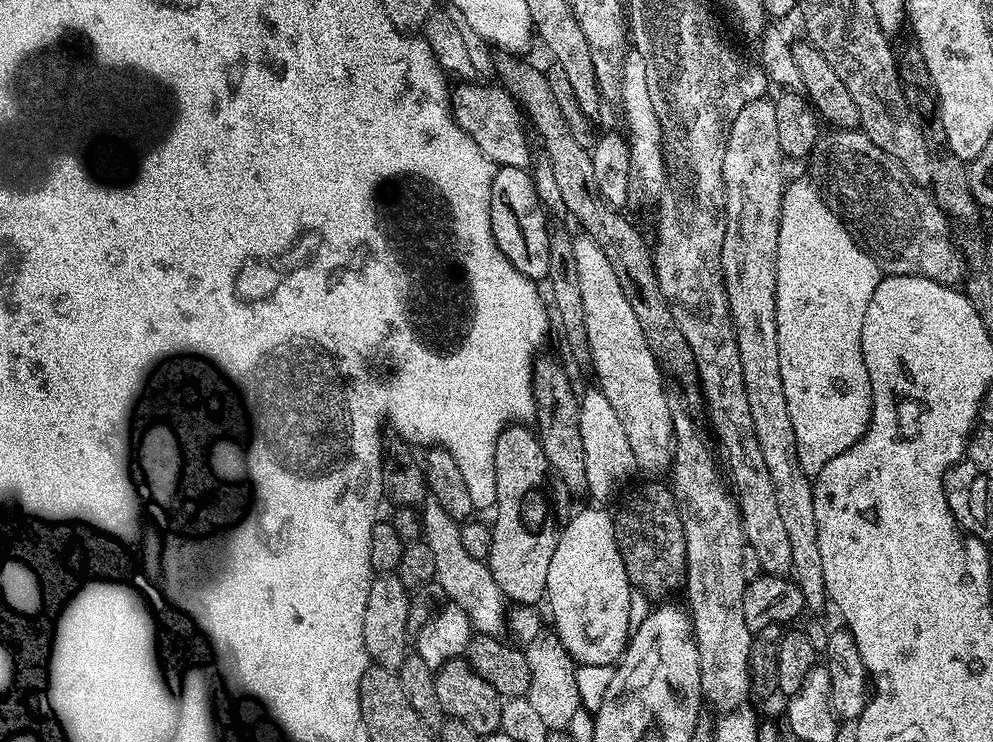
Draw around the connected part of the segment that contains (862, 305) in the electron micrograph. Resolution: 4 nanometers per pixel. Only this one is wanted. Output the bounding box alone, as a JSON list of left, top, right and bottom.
[776,179,882,474]

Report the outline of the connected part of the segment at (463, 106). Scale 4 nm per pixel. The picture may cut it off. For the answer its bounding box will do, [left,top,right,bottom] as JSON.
[450,82,528,168]

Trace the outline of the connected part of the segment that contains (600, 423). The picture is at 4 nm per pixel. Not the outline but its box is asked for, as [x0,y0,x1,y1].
[579,386,637,502]

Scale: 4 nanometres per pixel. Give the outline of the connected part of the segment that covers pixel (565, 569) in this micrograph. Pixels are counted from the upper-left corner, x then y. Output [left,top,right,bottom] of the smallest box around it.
[546,507,634,666]

